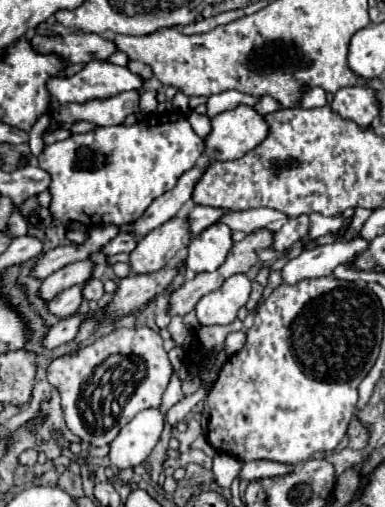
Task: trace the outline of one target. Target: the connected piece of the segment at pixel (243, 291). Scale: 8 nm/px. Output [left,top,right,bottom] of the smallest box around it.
[196,275,250,325]

